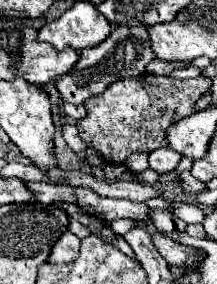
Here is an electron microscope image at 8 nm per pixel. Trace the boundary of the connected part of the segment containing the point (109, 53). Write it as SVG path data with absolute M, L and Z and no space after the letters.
M116 28L100 46L92 50L82 50L78 62L72 66L68 74L56 80L56 88L60 96L72 104L82 104L84 100L102 94L106 86L122 78L134 78L146 72L146 64L154 60L152 48L148 46L148 32L142 28Z

